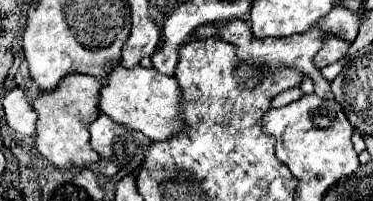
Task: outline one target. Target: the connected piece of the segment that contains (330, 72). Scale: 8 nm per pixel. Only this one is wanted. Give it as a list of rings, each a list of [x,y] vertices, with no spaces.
[[[349,57],[342,58],[339,61],[331,65],[328,65],[327,67],[324,67],[323,69],[320,70],[320,72],[327,81],[332,82],[335,79],[335,77],[337,77],[337,75],[341,73],[343,67],[346,66],[348,61]]]

